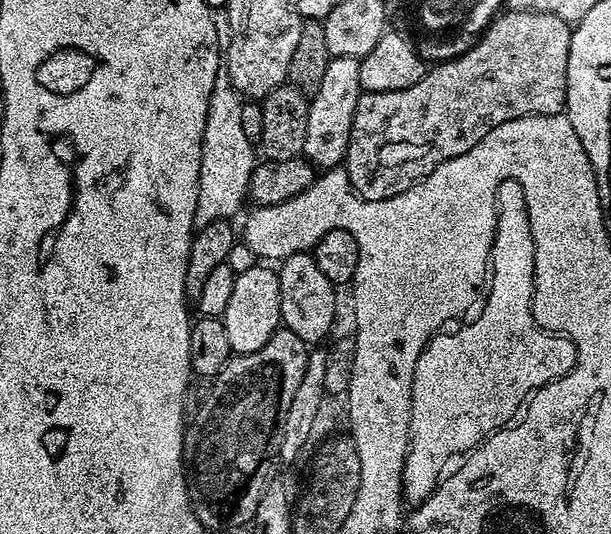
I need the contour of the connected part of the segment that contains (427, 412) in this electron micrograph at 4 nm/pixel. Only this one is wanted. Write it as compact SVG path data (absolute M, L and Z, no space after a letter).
M514 179L503 181L496 192L496 234L492 246L496 249L497 275L492 300L483 320L472 329L456 334L456 337L444 337L433 342L431 348L425 348L422 355L418 355L412 380L412 419L406 430L408 454L405 457L403 454L402 468L398 473L405 502L425 501L440 484L445 472L444 464L451 457L467 454L497 429L505 428L536 390L565 377L576 365L576 344L570 338L565 336L561 341L552 341L552 337L540 337L540 333L536 333L537 320L532 308L536 244L522 183Z

